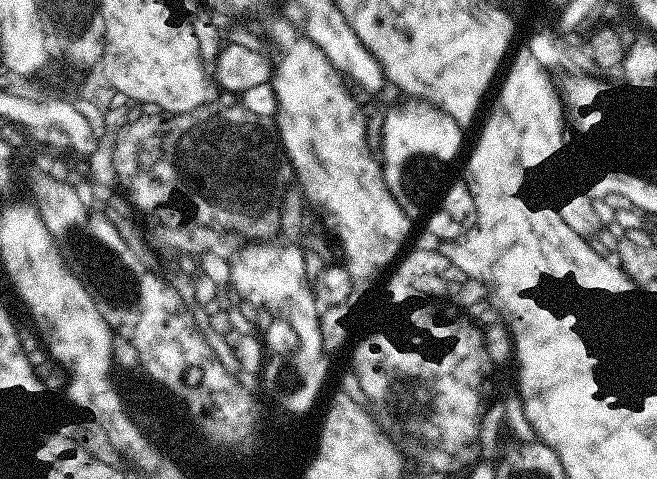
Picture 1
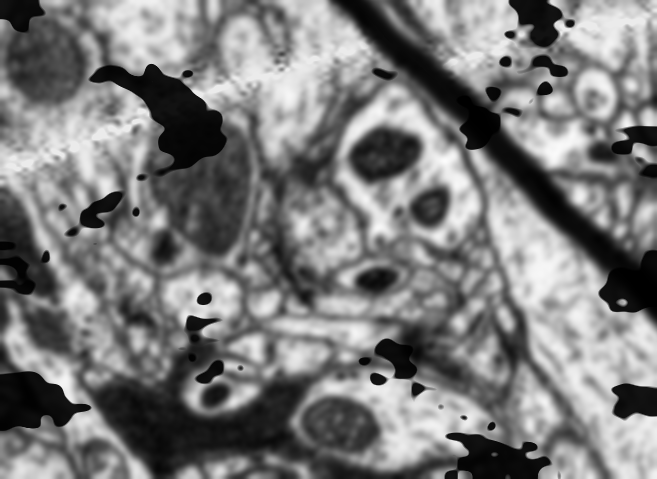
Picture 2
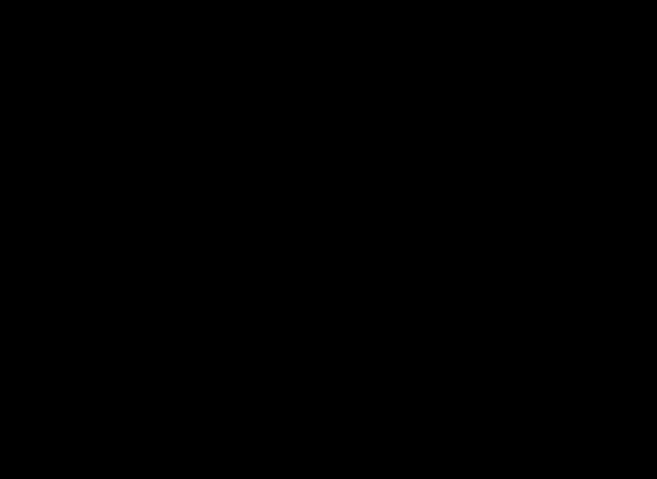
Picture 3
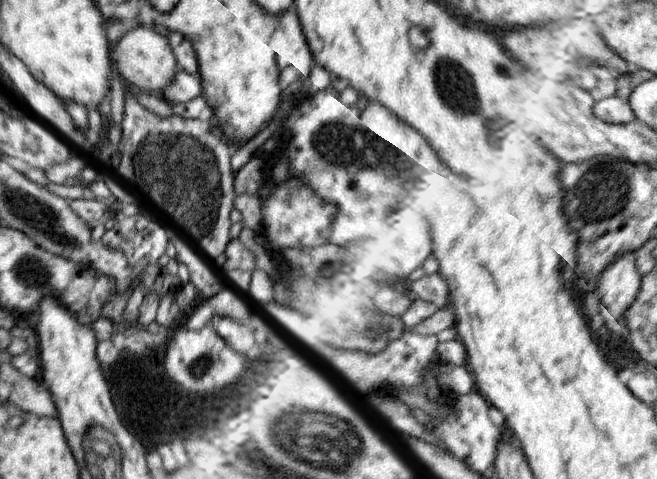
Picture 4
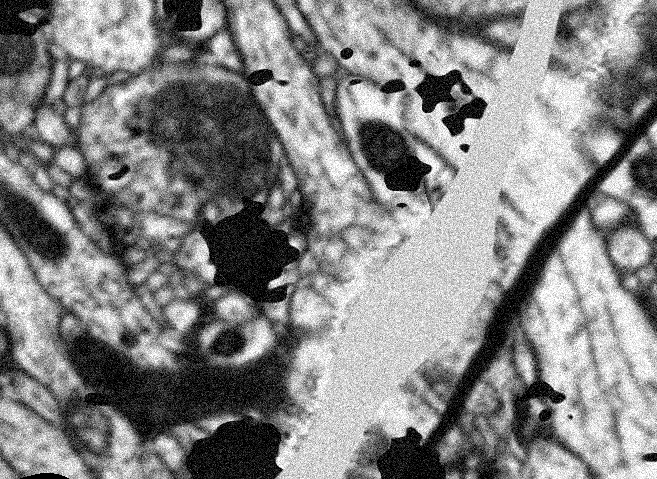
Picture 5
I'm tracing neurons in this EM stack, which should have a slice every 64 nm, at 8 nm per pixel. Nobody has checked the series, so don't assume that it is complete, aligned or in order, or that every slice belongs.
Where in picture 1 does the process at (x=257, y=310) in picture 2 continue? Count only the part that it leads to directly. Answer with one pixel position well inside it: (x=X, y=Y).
(x=336, y=282)

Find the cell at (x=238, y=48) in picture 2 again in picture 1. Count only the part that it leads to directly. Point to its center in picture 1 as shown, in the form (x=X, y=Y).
(x=241, y=69)

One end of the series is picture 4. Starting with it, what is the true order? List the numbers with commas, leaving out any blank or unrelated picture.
4, 2, 5, 1

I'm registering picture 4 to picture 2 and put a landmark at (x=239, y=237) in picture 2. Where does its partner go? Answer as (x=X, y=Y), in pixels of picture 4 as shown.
(x=222, y=218)

